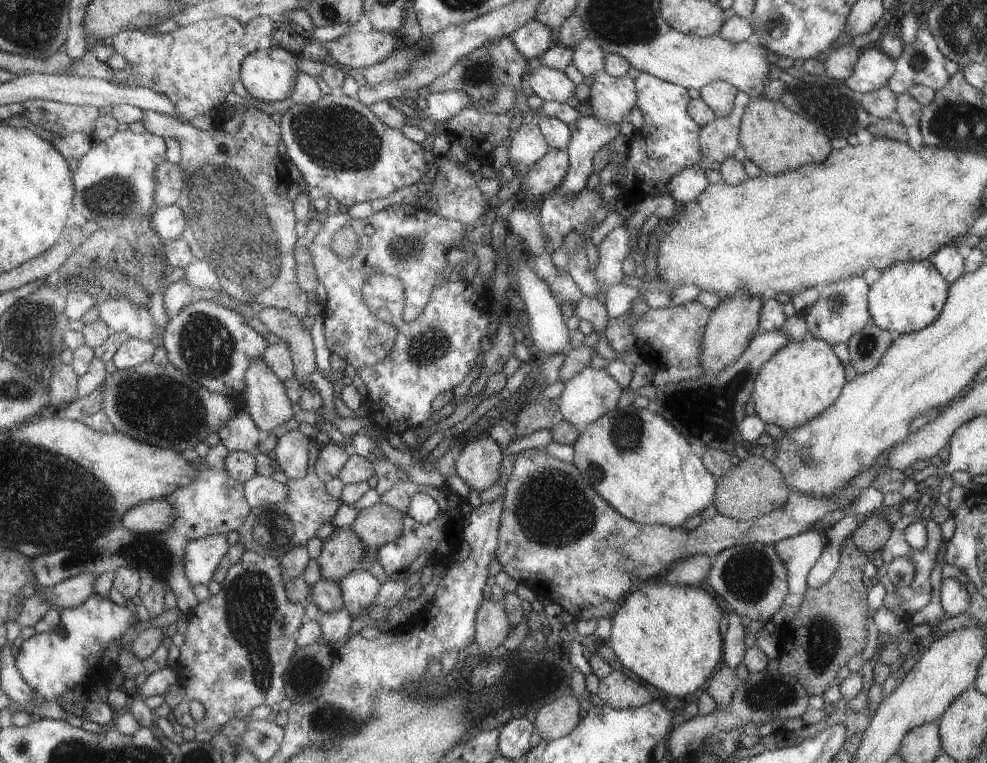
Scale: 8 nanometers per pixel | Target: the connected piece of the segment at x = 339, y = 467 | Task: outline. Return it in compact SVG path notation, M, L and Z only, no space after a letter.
M328 441L327 446L314 458L313 465L316 467L320 480L324 483L332 482L339 478L344 466L350 461L350 452L345 446L337 446Z

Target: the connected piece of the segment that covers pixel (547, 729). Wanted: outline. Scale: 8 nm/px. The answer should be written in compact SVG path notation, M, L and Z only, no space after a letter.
M565 695L536 712L534 729L543 740L554 740L566 736L580 722L582 711L578 700Z

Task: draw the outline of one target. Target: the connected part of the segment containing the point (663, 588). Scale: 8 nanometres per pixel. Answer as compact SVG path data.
M657 580L647 581L639 590L630 592L620 603L618 611L611 616L612 629L607 642L620 664L633 672L634 676L666 694L691 700L723 666L723 637L720 634L723 615L718 603L718 598L705 585L682 587Z

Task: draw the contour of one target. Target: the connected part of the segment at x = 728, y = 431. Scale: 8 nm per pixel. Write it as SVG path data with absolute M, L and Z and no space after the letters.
M780 331L776 332L759 332L750 342L747 350L732 364L722 368L720 372L710 372L702 374L699 378L690 378L690 380L682 380L682 382L664 384L660 388L656 388L656 394L652 398L648 406L650 412L662 416L664 420L670 422L682 437L699 453L708 448L719 449L733 454L734 449L738 446L745 445L738 430L738 424L742 420L742 416L747 416L744 406L751 400L754 387L754 378L760 371L762 364L768 361L768 358L789 344L788 338Z

